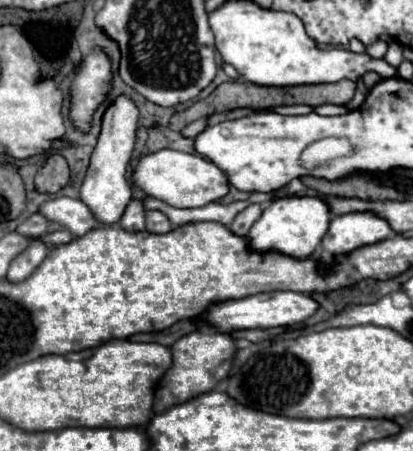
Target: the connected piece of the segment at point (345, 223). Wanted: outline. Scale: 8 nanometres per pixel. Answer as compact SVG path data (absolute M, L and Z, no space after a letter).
M353 211L334 216L319 249L321 267L331 265L333 255L349 253L357 247L371 245L393 235L395 231L391 229L391 225L371 211Z

